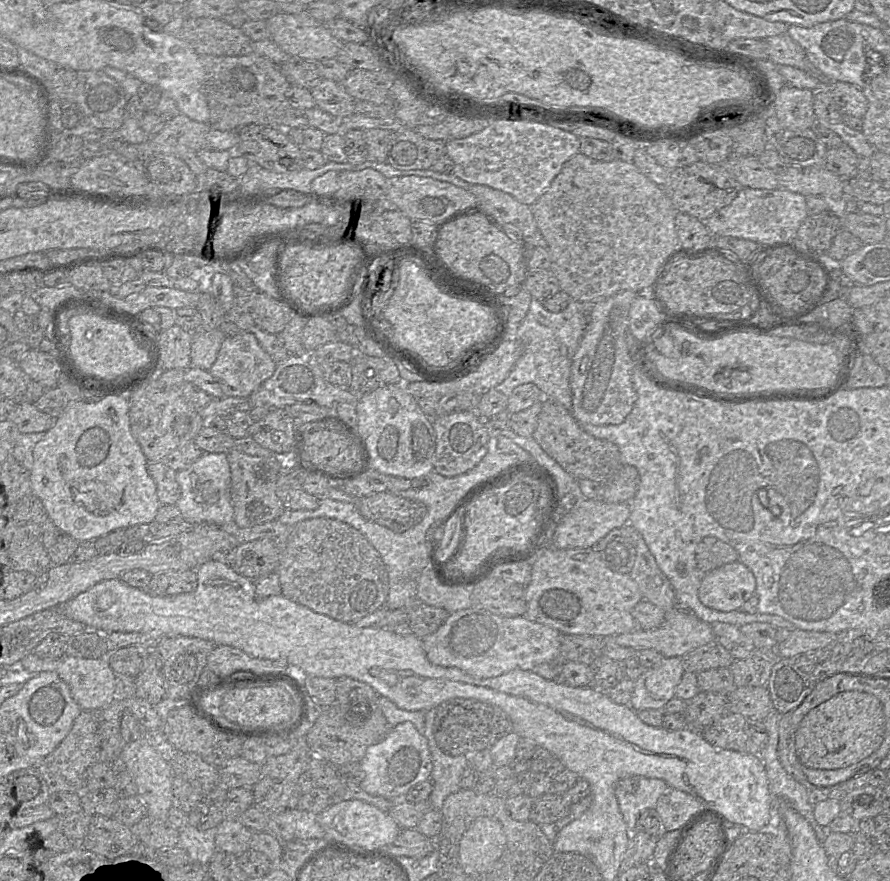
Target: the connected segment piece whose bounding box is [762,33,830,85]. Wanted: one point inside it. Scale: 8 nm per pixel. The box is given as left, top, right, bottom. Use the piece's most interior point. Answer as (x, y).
(782, 50)

